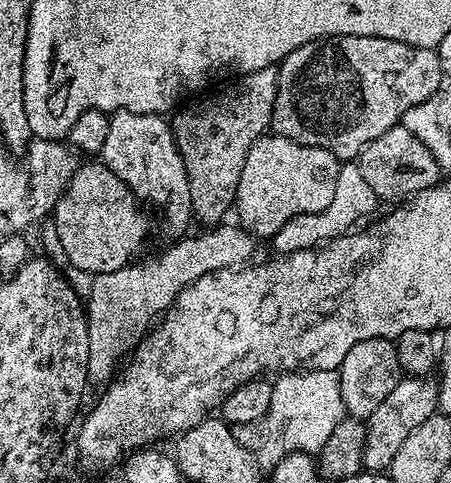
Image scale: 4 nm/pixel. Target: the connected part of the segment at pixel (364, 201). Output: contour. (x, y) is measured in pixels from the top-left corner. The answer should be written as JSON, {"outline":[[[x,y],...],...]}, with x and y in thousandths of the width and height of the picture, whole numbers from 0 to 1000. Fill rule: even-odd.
{"outline":[[[756,337],[749,385],[741,385],[741,418],[732,418],[732,427],[723,427],[723,435],[652,451],[625,476],[616,476],[610,489],[601,491],[599,505],[605,505],[616,518],[614,524],[621,526],[665,522],[674,513],[716,507],[723,493],[765,487],[796,466],[789,464],[796,455],[814,458],[827,445],[823,439],[831,435],[834,422],[838,422],[838,410],[820,385],[820,377],[803,360],[796,337]]]}

